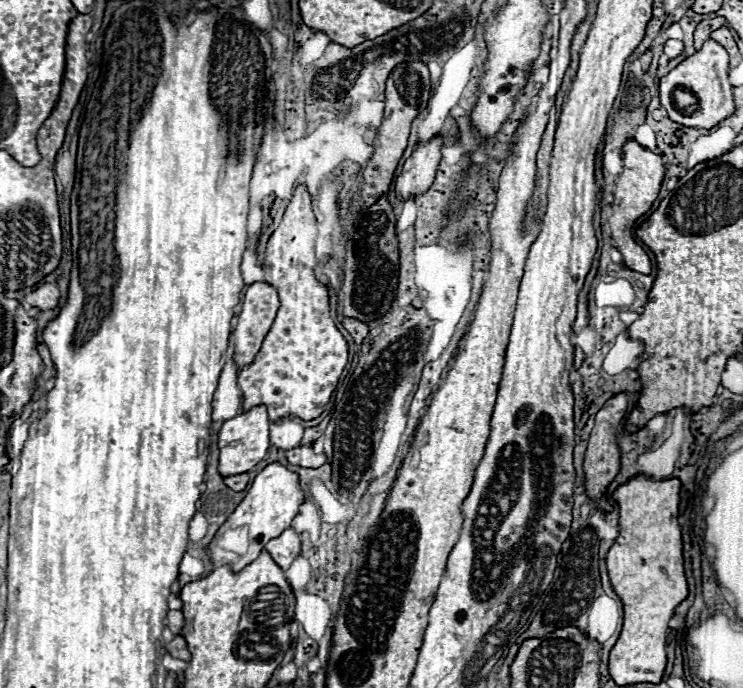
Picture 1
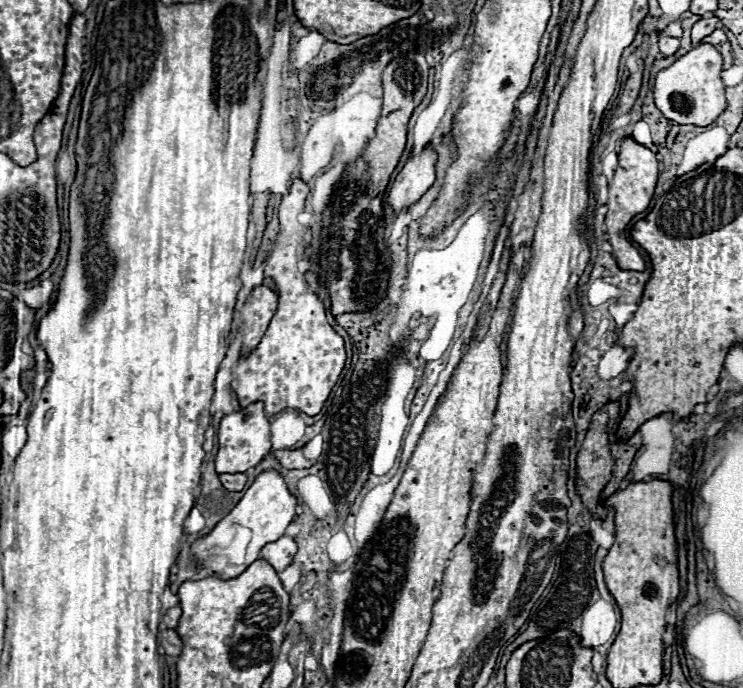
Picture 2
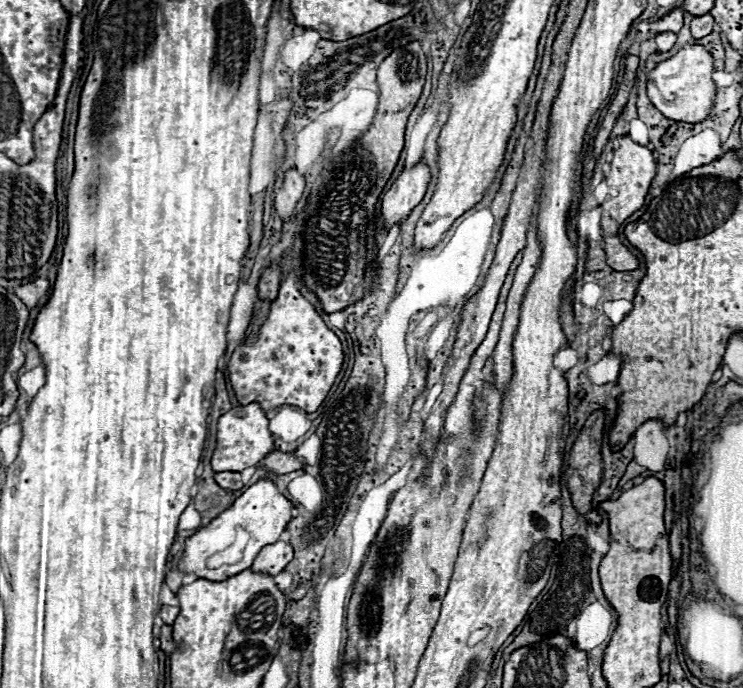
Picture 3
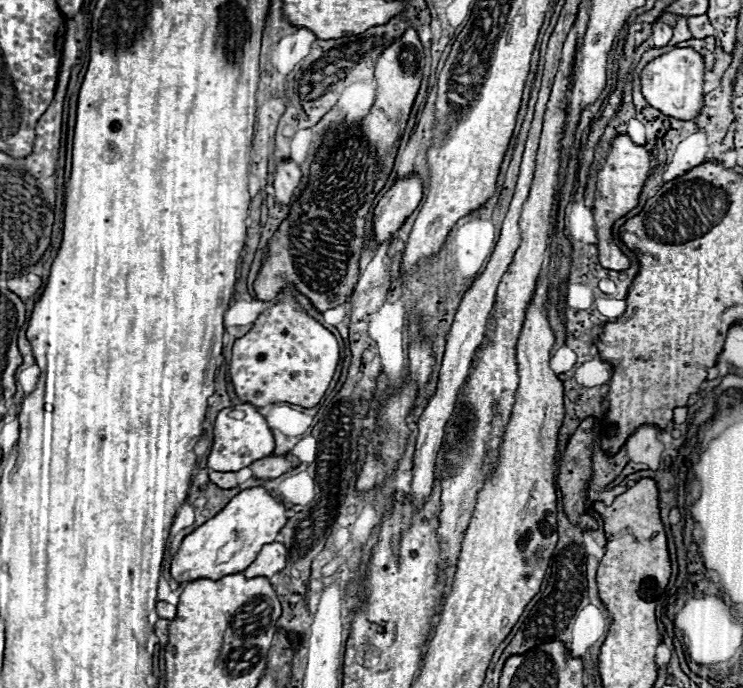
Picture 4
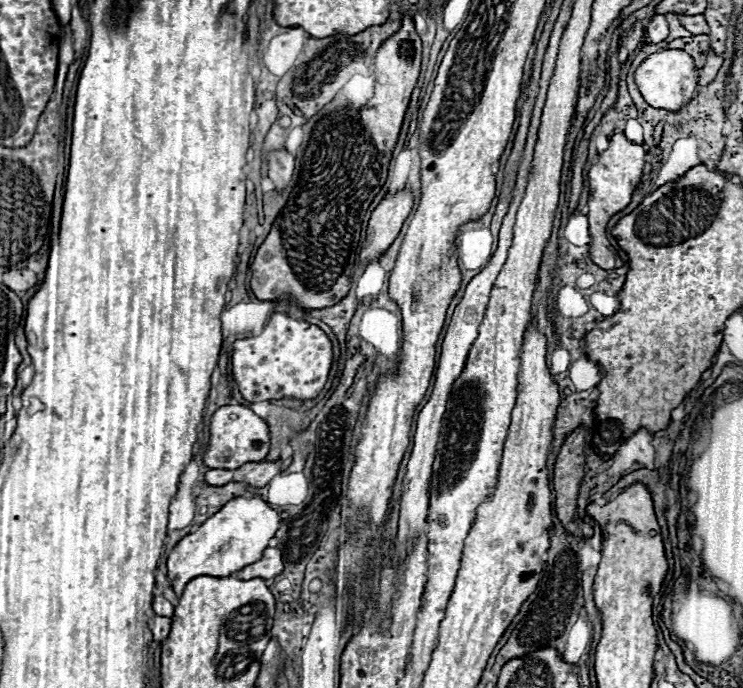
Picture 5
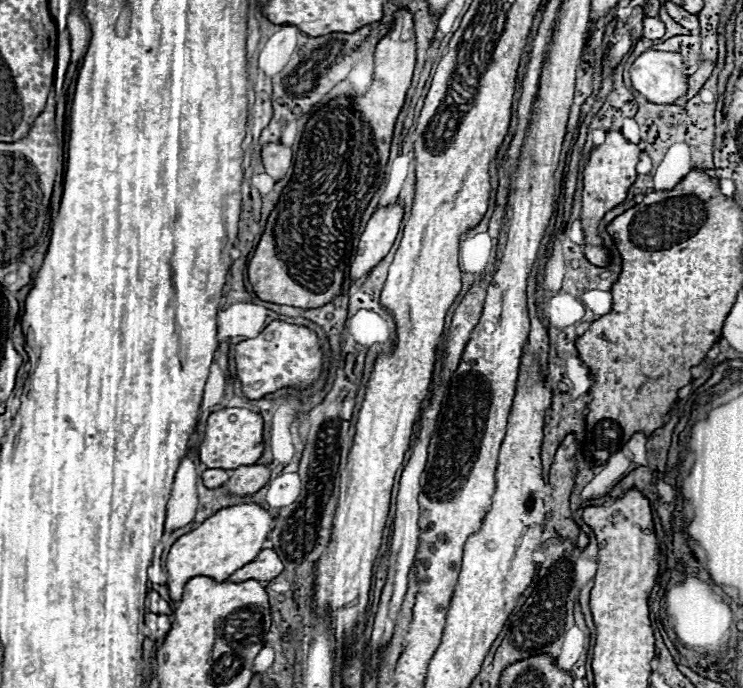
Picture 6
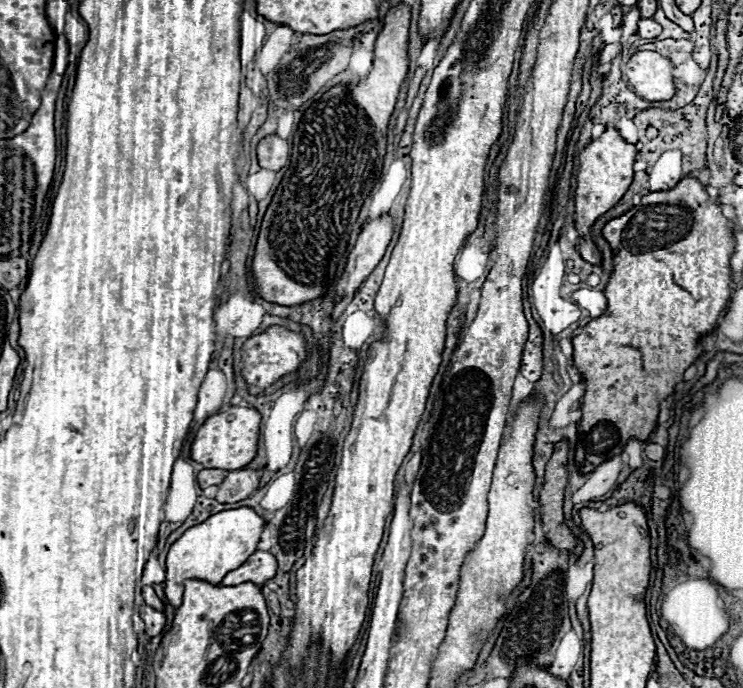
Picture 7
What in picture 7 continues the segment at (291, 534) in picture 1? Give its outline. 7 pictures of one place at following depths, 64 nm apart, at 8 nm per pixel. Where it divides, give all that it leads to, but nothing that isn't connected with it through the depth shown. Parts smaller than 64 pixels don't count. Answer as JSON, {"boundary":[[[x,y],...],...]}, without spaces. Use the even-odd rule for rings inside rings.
{"boundary":[[[254,552],[240,568],[226,574],[226,578],[220,582],[222,586],[234,586],[234,582],[258,582],[264,584],[270,578],[274,578],[278,570],[278,562],[274,554],[270,552]]]}

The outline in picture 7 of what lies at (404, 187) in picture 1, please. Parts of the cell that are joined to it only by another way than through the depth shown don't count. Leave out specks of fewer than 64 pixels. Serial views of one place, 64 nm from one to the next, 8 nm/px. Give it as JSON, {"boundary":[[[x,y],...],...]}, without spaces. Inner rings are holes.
{"boundary":[[[382,214],[370,220],[362,228],[356,246],[348,256],[344,274],[336,284],[336,300],[354,294],[360,288],[360,284],[370,276],[370,272],[382,260],[392,240],[392,234],[394,234],[394,220],[390,214]]]}

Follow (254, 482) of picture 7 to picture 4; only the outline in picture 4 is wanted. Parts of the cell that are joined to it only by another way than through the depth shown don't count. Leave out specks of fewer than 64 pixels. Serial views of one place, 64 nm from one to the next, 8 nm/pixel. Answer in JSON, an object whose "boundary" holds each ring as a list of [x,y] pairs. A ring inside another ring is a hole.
{"boundary":[[[266,456],[262,460],[256,460],[252,466],[252,472],[256,478],[260,480],[270,480],[270,478],[278,478],[280,474],[288,472],[294,468],[294,464],[286,458],[286,456]]]}

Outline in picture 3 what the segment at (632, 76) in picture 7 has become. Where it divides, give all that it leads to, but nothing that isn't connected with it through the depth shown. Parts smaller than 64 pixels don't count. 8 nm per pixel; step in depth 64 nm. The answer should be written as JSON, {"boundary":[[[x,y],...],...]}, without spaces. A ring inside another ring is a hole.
{"boundary":[[[700,44],[686,46],[676,56],[672,56],[670,60],[660,62],[648,74],[646,90],[648,90],[652,104],[666,118],[676,120],[676,122],[698,124],[698,122],[704,122],[714,108],[714,98],[716,98],[716,84],[712,80],[714,72],[716,72],[714,58],[704,46],[700,46]]]}

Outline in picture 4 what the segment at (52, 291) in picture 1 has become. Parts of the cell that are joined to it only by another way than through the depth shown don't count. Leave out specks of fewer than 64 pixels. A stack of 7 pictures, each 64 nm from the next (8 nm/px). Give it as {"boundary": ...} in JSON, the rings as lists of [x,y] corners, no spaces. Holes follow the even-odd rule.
{"boundary":[[[20,274],[20,276],[14,276],[8,280],[8,288],[26,302],[40,294],[42,280],[36,274]]]}

